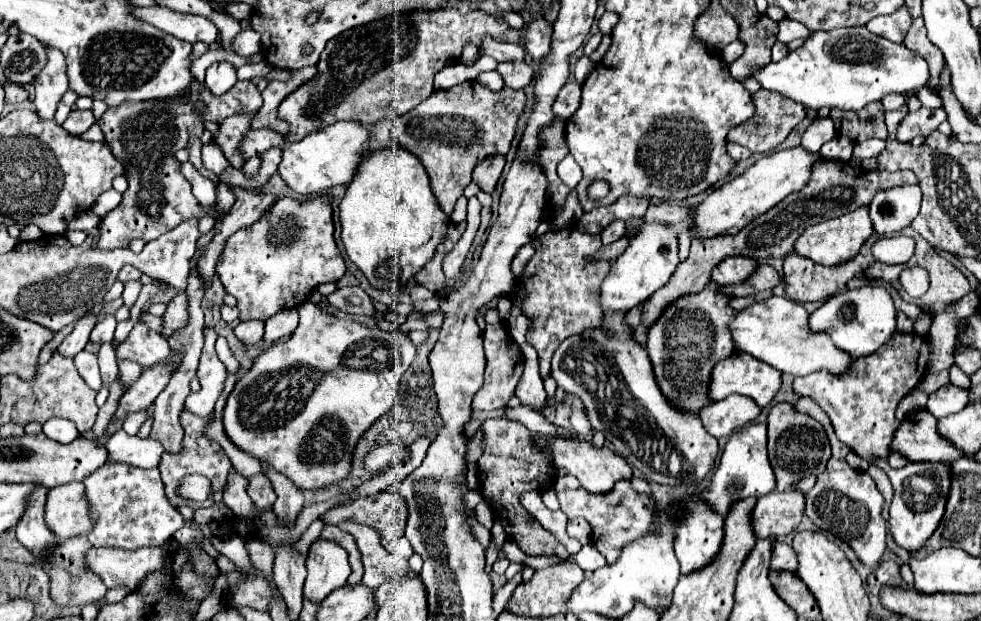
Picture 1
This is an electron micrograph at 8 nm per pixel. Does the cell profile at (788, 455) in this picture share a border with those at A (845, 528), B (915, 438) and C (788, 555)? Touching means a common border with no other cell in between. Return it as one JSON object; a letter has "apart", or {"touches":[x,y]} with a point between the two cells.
{"A":{"touches":[825,469]},"B":"apart","C":"apart"}

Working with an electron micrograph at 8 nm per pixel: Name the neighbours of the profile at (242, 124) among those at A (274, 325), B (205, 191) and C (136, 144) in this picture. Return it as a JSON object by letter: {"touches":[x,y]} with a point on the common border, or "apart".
{"A":"apart","B":"apart","C":{"touches":[235,116]}}

